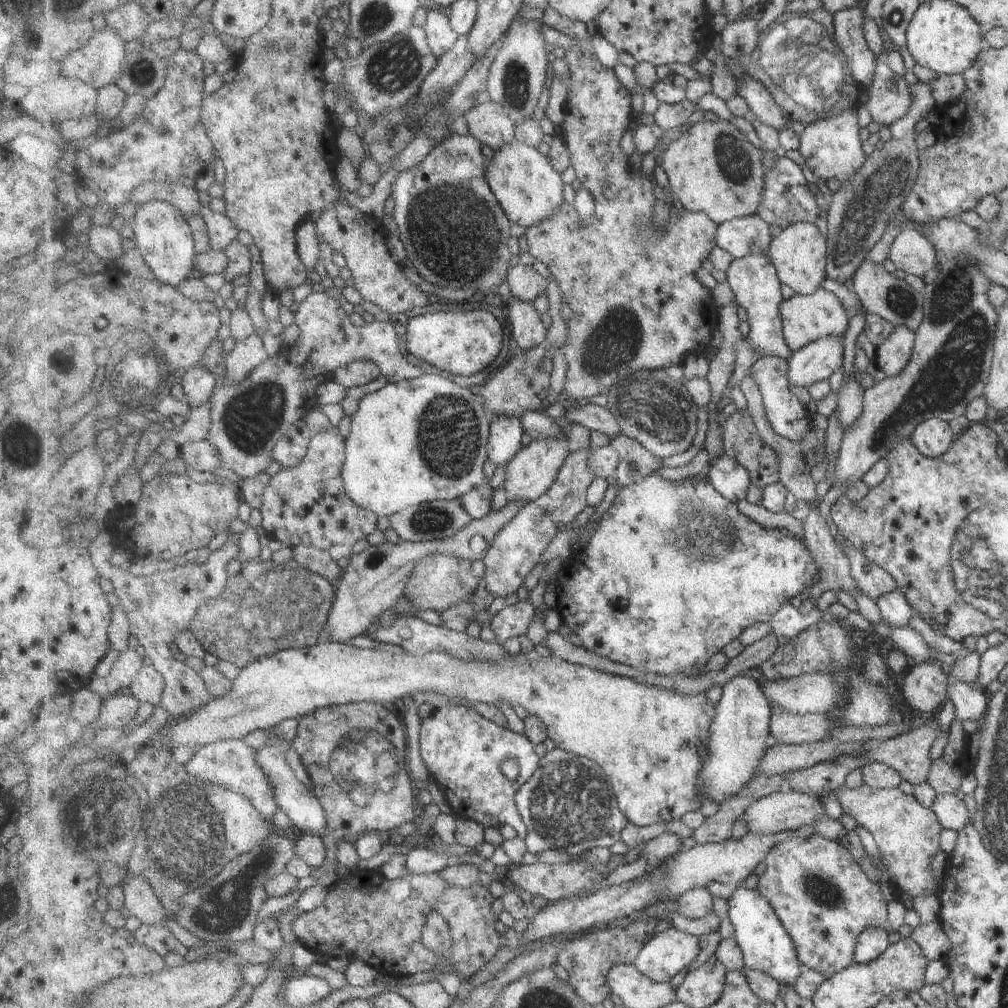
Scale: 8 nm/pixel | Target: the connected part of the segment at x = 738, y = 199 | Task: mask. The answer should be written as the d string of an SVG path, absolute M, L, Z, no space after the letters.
M701 121L669 143L660 154L671 193L683 208L709 215L718 225L733 219L758 215L764 200L767 170L762 152L729 121Z

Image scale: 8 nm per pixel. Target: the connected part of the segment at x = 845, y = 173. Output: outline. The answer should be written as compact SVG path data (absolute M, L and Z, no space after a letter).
M853 108L841 111L828 119L820 118L816 123L809 125L800 136L799 151L806 166L822 181L852 180L853 176L864 166L865 156L861 152L861 142L857 136L857 122L855 122L855 110Z

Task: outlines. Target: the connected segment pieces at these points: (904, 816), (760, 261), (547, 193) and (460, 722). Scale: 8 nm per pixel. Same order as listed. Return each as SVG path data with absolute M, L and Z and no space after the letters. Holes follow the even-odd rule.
M862 784L852 789L843 785L832 790L831 795L837 800L841 814L853 818L871 834L894 888L907 894L911 901L925 894L937 897L939 882L933 878L930 860L940 850L937 842L942 826L930 809L922 807L912 795L904 794L898 787L872 789Z
M768 252L765 255L753 254L743 259L734 259L726 270L726 276L738 305L748 312L750 331L746 339L750 347L759 358L775 357L789 362L795 351L788 345L784 335L784 323L780 313L780 304L784 301L781 294L781 279L776 266L773 266L768 257Z
M515 140L513 143L505 143L503 148L495 151L492 160L487 162L486 179L512 222L526 228L556 215L561 205L565 203L565 192L563 192L565 182L561 178L561 173L554 169L548 155L541 154L539 150L536 150L536 147L529 146L528 143Z
M449 704L421 720L419 744L425 772L440 784L439 789L450 801L452 812L472 818L484 827L508 824L519 837L528 837L528 826L515 804L515 796L540 765L540 756L529 737L497 726L472 707ZM507 756L514 757L519 766L516 781L505 778L501 772L501 762Z

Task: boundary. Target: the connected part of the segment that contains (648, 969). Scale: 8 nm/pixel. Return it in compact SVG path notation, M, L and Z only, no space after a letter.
M671 927L651 938L634 964L654 981L671 982L699 956L699 944L698 936Z

